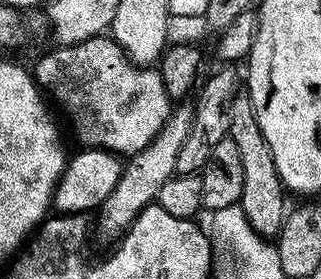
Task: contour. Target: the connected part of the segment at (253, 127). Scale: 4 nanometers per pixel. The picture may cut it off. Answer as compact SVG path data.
M239 94L235 98L235 106L231 106L228 139L235 142L243 165L243 190L239 203L246 214L247 222L258 235L264 238L276 237L281 231L281 224L285 221L287 190L281 184L279 174L275 170L275 158L271 158L271 150L263 138L263 130L259 130L259 122L255 118L255 110L248 95Z

